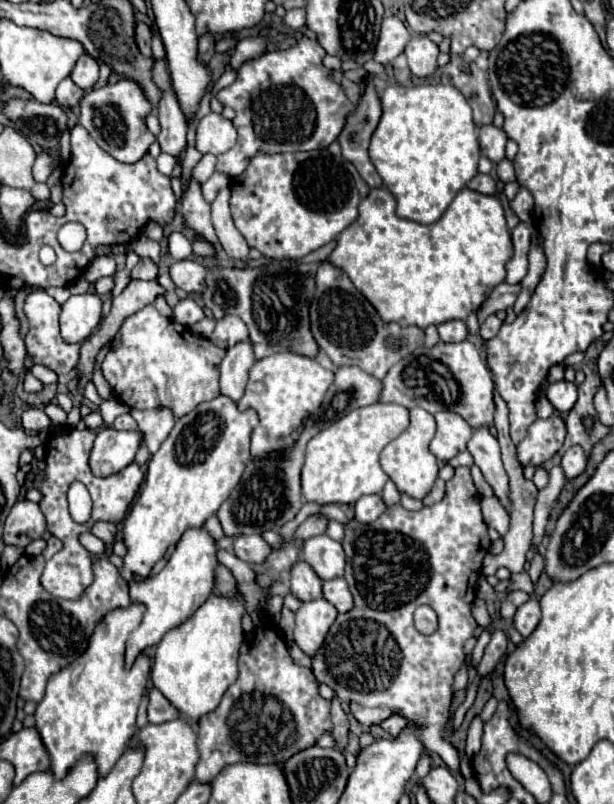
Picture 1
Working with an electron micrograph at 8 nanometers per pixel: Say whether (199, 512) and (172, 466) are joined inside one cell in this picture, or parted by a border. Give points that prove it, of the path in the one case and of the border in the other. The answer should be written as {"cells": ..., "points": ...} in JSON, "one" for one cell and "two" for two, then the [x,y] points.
{"cells":"one","points":[[191,481]]}

